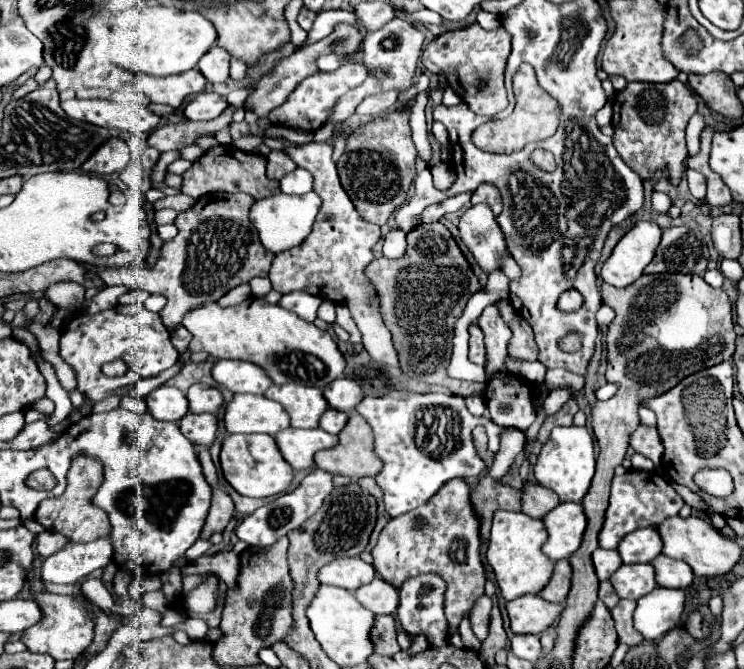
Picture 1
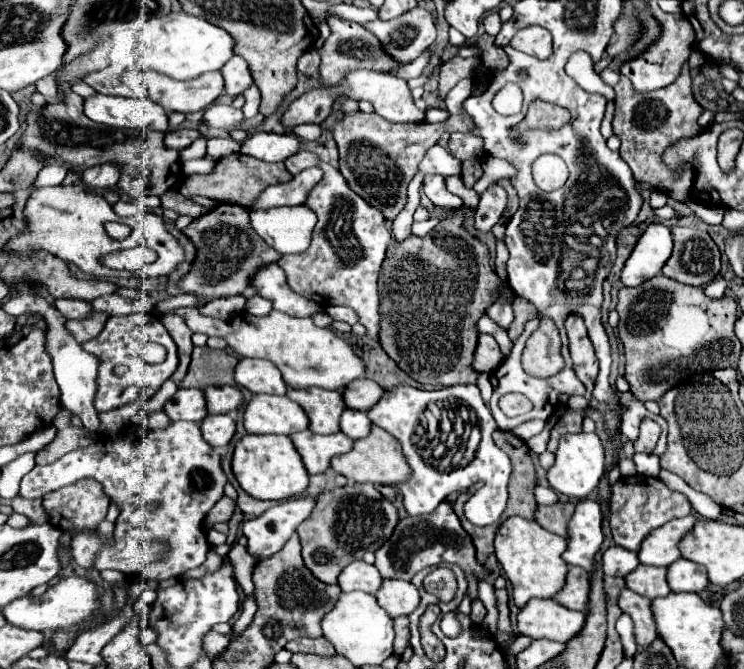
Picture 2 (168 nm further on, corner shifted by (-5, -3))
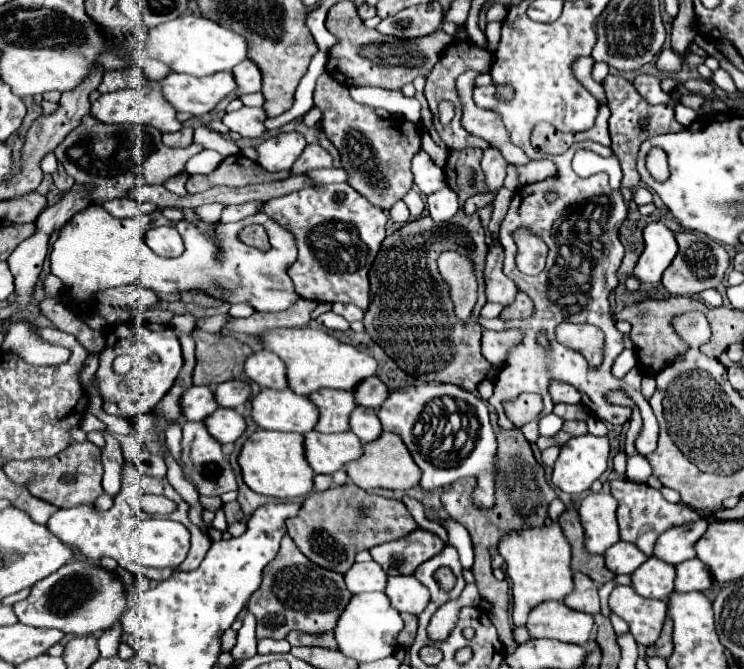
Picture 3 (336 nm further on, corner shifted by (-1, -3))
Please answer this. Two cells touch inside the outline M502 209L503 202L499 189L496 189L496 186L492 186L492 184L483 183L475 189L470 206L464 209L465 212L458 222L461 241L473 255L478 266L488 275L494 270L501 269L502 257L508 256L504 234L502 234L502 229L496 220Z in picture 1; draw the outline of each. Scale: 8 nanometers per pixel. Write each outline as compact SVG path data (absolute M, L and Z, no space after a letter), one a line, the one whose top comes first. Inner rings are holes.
M483 183L475 189L472 194L470 205L488 203L494 216L497 217L501 214L503 209L502 197L499 189L492 184Z
M470 205L464 211L458 222L461 241L485 273L501 269L500 261L508 256L508 249L490 205Z

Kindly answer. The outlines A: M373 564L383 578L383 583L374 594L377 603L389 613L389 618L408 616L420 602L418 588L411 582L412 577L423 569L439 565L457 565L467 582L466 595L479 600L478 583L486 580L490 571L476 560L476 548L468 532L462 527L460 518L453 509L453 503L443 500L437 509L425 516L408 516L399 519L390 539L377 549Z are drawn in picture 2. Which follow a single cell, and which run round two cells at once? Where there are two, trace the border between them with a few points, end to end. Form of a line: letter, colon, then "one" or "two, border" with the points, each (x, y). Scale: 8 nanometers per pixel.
A: two, border (383, 579), (402, 578), (410, 582)

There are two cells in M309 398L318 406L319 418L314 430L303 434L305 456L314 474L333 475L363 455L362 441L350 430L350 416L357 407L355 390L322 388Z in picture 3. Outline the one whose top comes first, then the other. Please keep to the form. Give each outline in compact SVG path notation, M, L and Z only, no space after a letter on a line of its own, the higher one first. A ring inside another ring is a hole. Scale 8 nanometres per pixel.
M322 388L309 396L319 410L314 430L322 434L350 431L350 416L357 407L355 390Z
M351 430L347 433L304 433L305 456L314 474L333 475L346 464L362 457L363 444Z

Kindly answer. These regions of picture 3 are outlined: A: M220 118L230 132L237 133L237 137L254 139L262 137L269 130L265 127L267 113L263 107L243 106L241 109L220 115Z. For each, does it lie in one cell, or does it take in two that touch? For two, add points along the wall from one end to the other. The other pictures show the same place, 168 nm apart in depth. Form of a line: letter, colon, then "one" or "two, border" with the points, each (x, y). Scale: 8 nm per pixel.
A: one

